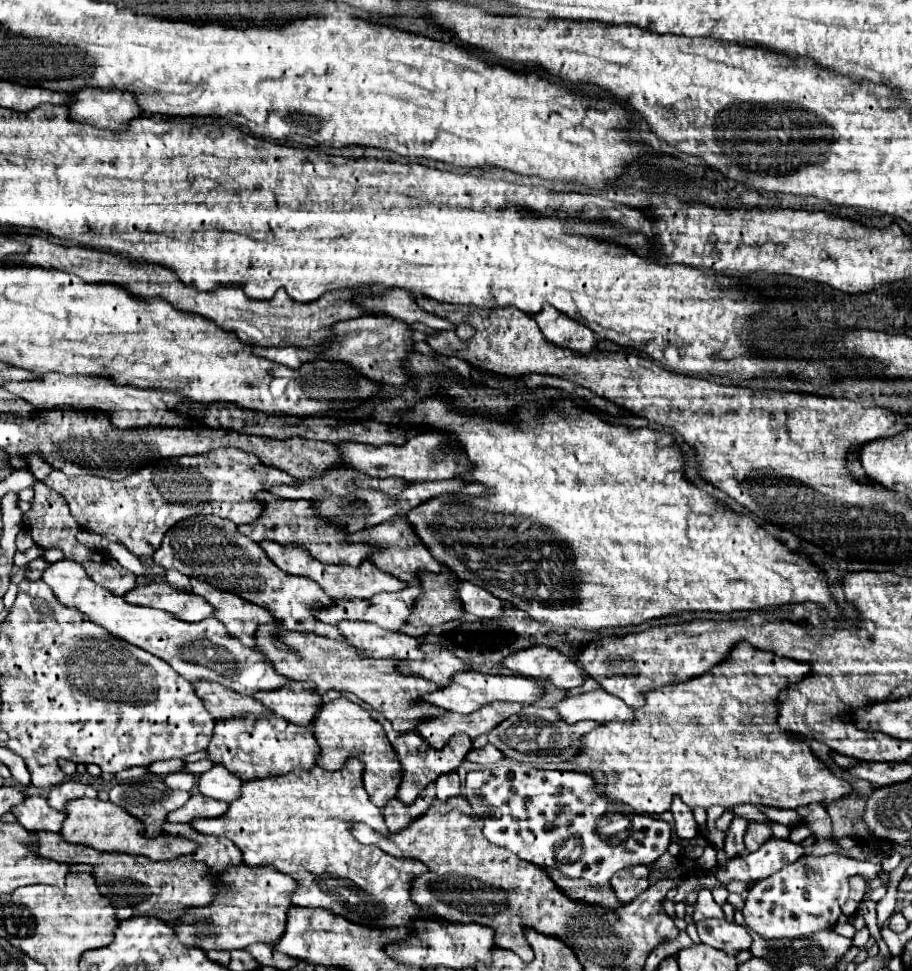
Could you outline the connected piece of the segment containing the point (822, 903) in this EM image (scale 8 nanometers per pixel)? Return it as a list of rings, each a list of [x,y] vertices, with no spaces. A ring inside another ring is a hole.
[[[827,854],[821,858],[803,856],[797,862],[785,866],[785,870],[779,870],[777,874],[757,882],[749,890],[743,908],[745,924],[763,940],[801,938],[819,930],[831,930],[837,918],[841,916],[841,908],[849,894],[847,880],[857,875],[872,880],[878,876],[880,867],[878,864],[857,862],[839,854]],[[833,868],[845,868],[845,870],[833,870]],[[769,934],[775,934],[775,938]]]

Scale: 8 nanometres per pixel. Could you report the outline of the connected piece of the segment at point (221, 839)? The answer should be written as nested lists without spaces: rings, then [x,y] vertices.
[[[207,836],[207,842],[199,846],[195,858],[205,862],[215,872],[227,870],[229,866],[239,866],[243,862],[241,850],[237,850],[237,846],[225,836]]]

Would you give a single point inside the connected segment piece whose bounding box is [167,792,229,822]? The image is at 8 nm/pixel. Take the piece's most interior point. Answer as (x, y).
(198, 807)

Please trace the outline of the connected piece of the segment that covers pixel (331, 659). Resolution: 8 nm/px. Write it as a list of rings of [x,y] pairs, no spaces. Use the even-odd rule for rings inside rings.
[[[259,626],[257,636],[257,648],[263,654],[269,654],[273,666],[277,672],[281,672],[289,680],[301,680],[301,682],[317,682],[319,694],[325,694],[327,690],[339,690],[339,692],[351,692],[359,700],[367,702],[373,710],[381,712],[397,732],[409,732],[415,730],[417,724],[423,720],[431,720],[437,716],[443,716],[445,710],[437,708],[435,704],[429,704],[423,700],[425,694],[437,692],[443,686],[433,684],[429,680],[423,680],[415,674],[403,674],[397,666],[399,660],[395,658],[359,658],[353,656],[357,650],[353,650],[343,640],[331,640],[315,634],[299,634],[299,632],[283,632],[279,628],[271,626]],[[275,634],[279,634],[279,640],[283,640],[289,650],[279,650],[275,646]]]

